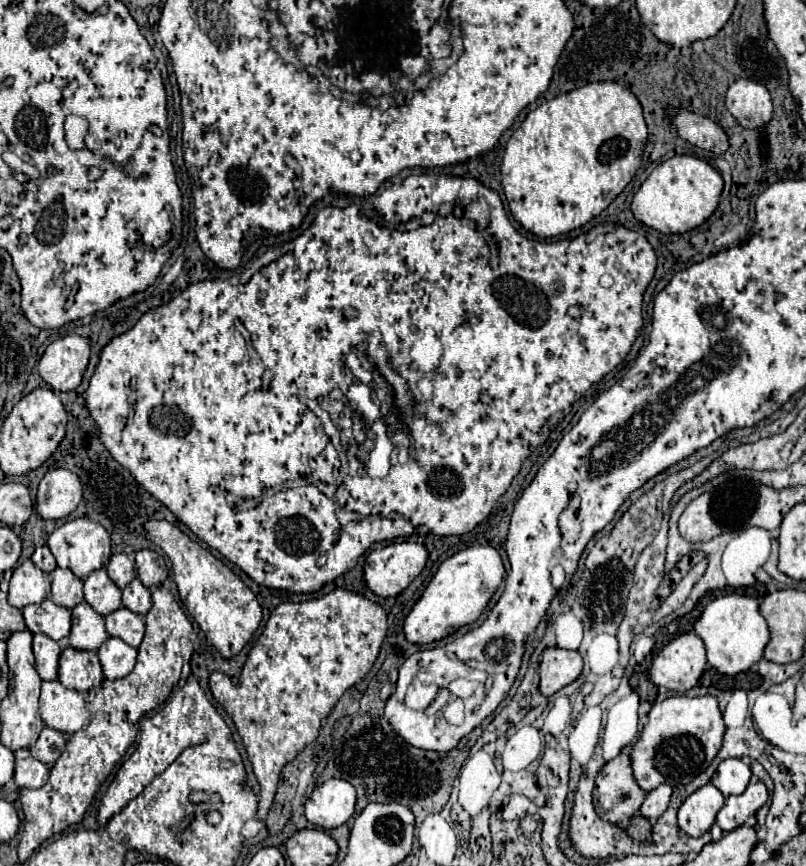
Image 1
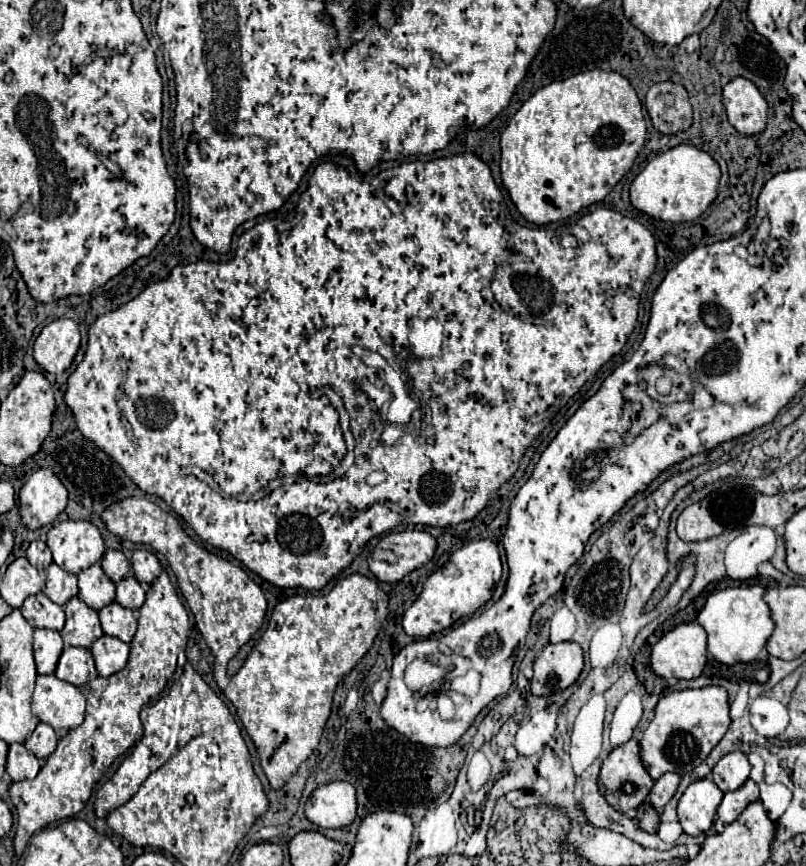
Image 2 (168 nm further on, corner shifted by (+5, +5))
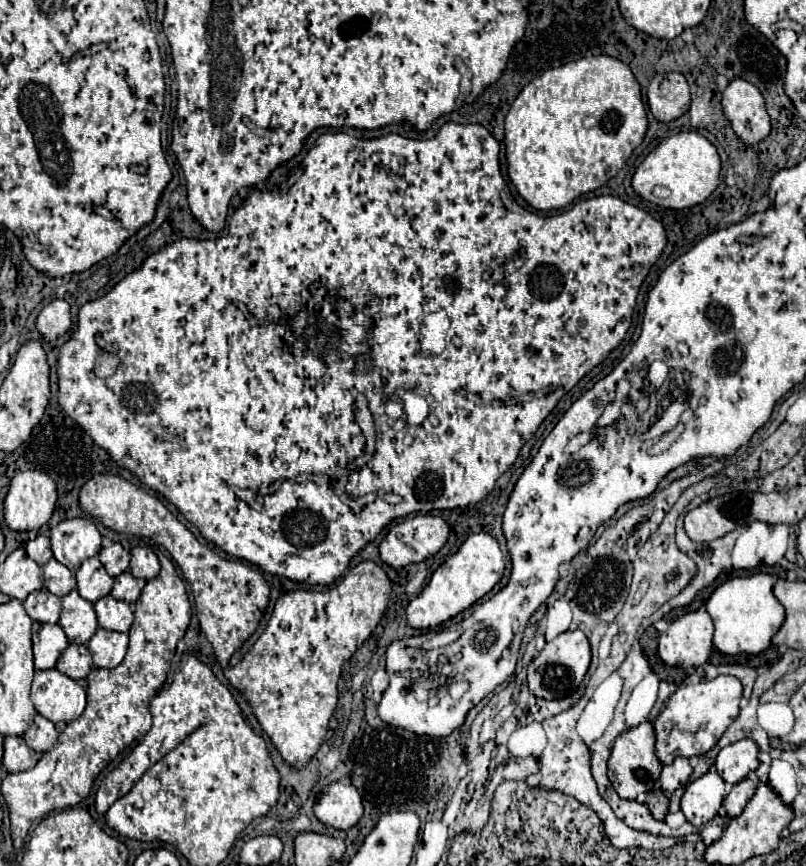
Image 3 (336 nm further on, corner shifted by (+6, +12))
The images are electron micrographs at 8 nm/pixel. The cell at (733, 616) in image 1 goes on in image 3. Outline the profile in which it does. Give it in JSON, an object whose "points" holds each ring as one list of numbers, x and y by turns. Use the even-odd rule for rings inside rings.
{"points":[[750,574,724,582,706,602,714,622,714,646,724,654,760,654,770,646,772,636,784,622,784,608,772,594,774,576]]}

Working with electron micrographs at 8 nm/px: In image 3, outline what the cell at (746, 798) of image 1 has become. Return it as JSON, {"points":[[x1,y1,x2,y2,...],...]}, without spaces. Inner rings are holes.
{"points":[[750,772,744,780,740,780,738,784,732,786,732,790,730,790,730,792,726,794,726,798,724,798,724,808,726,808,726,814,728,814,730,818,742,814,746,802,754,796,754,792,756,792,756,788,758,788,758,782,760,782,760,780,756,778,756,774]]}

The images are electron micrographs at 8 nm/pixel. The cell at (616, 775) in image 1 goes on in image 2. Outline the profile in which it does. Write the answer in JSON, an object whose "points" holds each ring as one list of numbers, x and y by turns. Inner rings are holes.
{"points":[[633,737,615,747,603,761,599,779,609,793,619,797,619,811,627,813,629,809,639,807,655,783,641,761,639,739]]}

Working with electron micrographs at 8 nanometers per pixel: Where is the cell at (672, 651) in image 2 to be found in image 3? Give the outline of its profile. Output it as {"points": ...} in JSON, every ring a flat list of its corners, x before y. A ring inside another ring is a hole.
{"points":[[704,608,674,620,658,640,658,656,668,666,690,668,708,662,712,652,712,618]]}

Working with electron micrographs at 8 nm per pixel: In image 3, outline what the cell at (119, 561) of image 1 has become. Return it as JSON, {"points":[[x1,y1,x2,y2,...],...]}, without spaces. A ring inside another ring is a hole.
{"points":[[112,544,108,548,102,548,98,558,110,576,118,576,126,572,130,566,130,552,122,548,122,544]]}

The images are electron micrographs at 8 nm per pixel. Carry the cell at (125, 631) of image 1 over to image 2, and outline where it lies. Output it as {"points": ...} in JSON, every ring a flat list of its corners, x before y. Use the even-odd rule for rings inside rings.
{"points":[[113,601,99,611,99,619,101,619,103,633,117,637,125,643,131,643,131,639,137,631,137,619,131,609,125,609]]}

